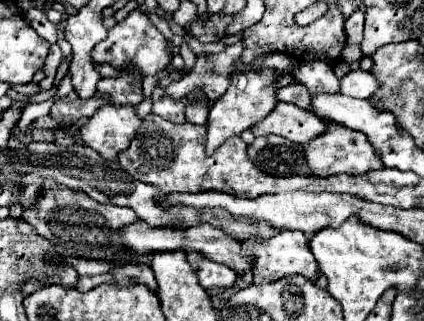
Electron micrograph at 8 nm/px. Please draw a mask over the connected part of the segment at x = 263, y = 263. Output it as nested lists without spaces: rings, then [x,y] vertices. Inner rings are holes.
[[[289,230],[289,232],[279,232],[271,238],[247,238],[247,240],[241,240],[241,250],[251,252],[251,256],[253,256],[251,270],[255,274],[255,284],[273,282],[287,274],[303,274],[309,280],[317,280],[317,276],[319,276],[317,260],[313,258],[313,254],[309,250],[309,238],[303,232]]]

